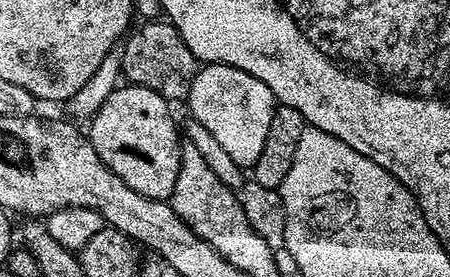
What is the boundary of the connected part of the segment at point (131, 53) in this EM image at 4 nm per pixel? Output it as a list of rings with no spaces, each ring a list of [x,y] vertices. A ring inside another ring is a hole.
[[[144,20],[140,25],[140,29],[132,28],[122,42],[122,76],[130,84],[157,91],[157,95],[169,103],[182,102],[201,68],[200,62],[196,61],[193,51],[185,47],[185,39],[181,39],[181,35],[166,20]]]

